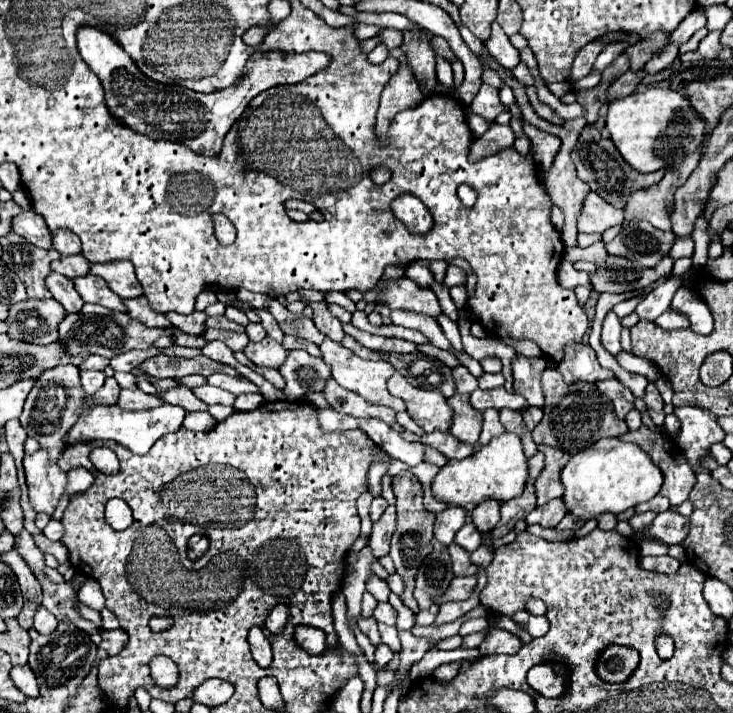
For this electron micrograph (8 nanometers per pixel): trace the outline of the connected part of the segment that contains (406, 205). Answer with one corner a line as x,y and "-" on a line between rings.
404,193
393,201
391,207
393,207
395,217
399,221
403,221
405,227
413,235
427,235
431,231
431,227
433,227
431,213
427,211
427,207
417,197

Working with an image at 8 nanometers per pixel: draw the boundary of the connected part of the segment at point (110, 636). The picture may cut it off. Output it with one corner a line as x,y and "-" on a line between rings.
113,629
113,631
101,631
101,637
103,637
103,641
101,641
101,645
99,647
103,647
109,655
117,655
123,647
125,647
125,643
127,643
127,633
125,633
125,629

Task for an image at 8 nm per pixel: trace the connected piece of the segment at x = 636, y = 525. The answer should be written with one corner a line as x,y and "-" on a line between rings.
641,513
641,515
635,515
629,519
629,525
633,527
633,531
643,531
647,529
655,519
655,513

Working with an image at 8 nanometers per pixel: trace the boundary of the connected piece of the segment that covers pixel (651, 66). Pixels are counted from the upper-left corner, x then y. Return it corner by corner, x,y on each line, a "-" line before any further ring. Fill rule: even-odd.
669,45
665,51
659,57
653,57
649,60
644,66
644,70
646,74
655,74
663,69
665,69
668,65
670,65
673,60
679,54
679,47
676,45

